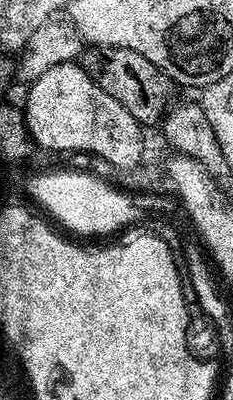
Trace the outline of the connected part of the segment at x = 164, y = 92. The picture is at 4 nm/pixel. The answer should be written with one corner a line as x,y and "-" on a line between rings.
88,45
81,55
81,65
101,89
109,92
109,96
129,112
129,116
139,121
140,126
150,128
154,122
155,125
162,123
172,101
171,93
177,90
177,86
165,72
161,72
161,68
157,68
157,64
149,64
141,52
133,52
133,48

